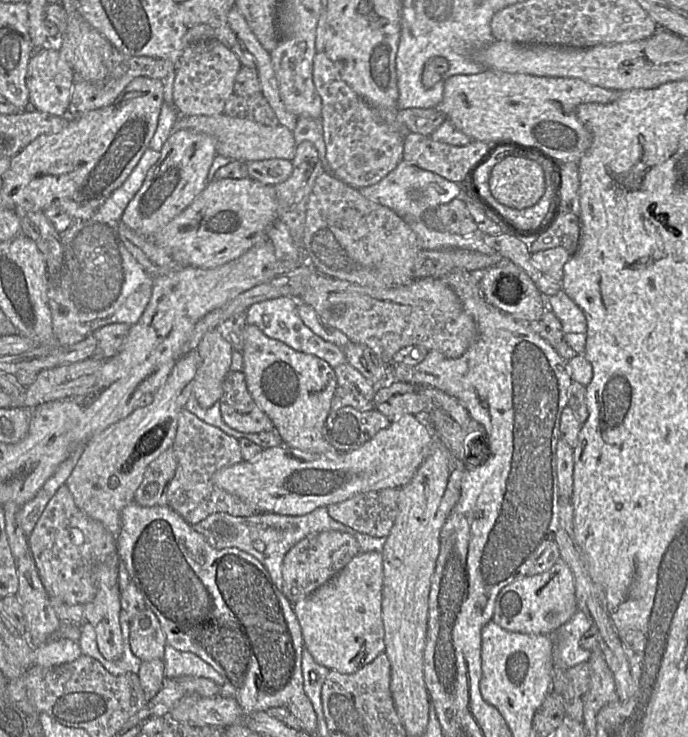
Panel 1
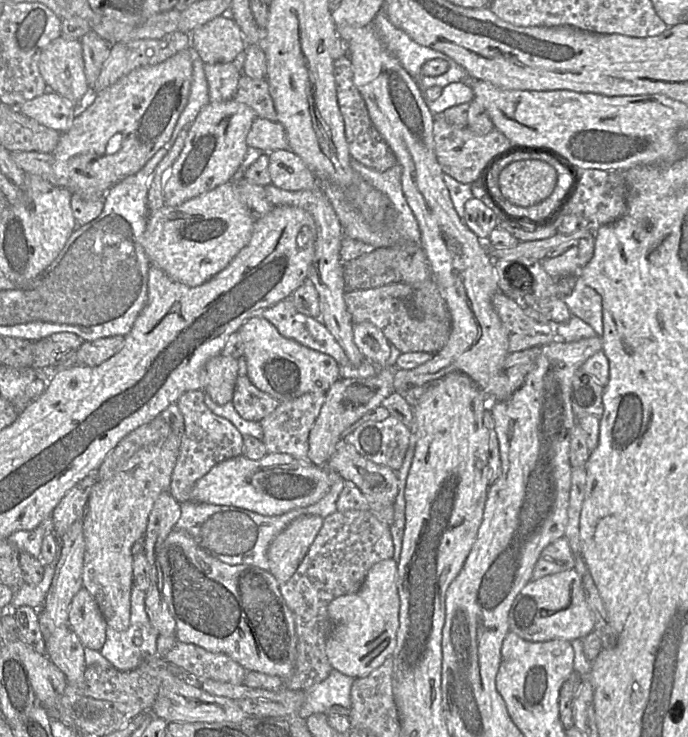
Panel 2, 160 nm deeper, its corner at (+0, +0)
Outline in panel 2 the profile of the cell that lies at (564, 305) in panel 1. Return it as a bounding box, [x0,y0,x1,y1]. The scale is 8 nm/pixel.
[561,278,603,335]

